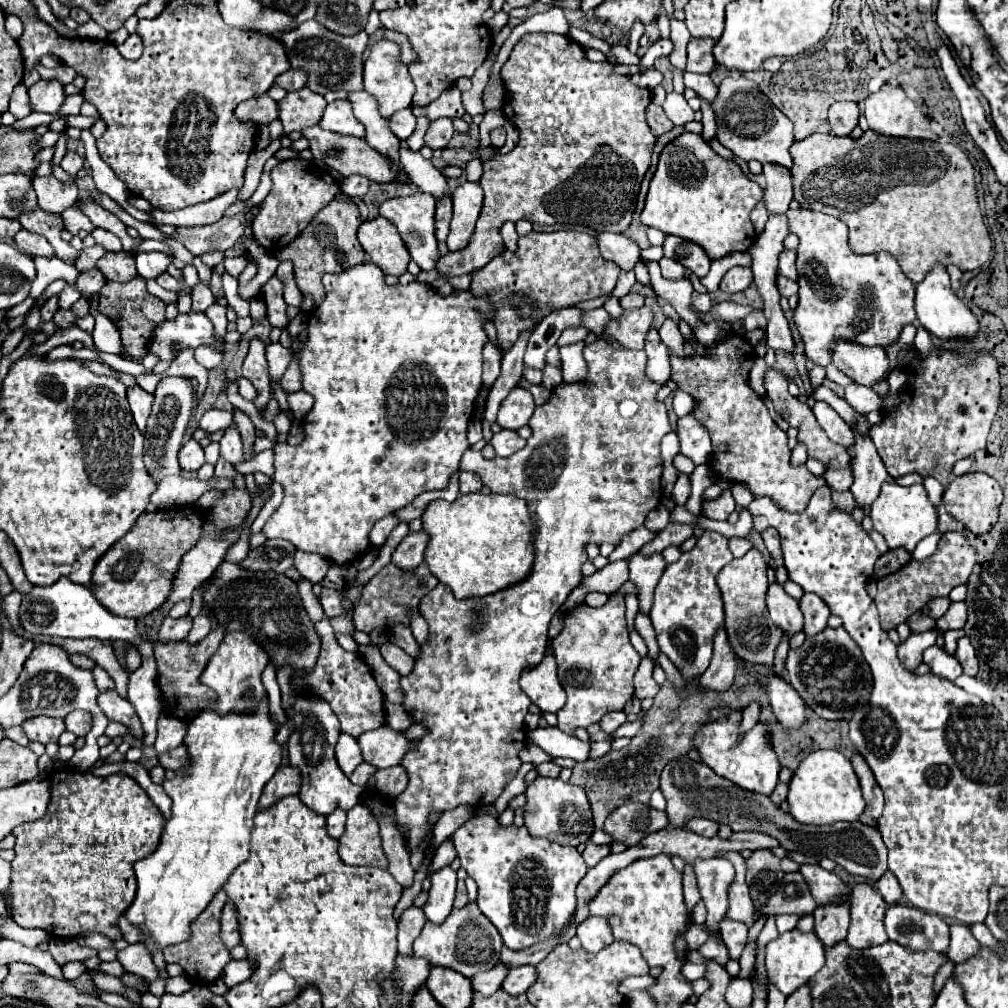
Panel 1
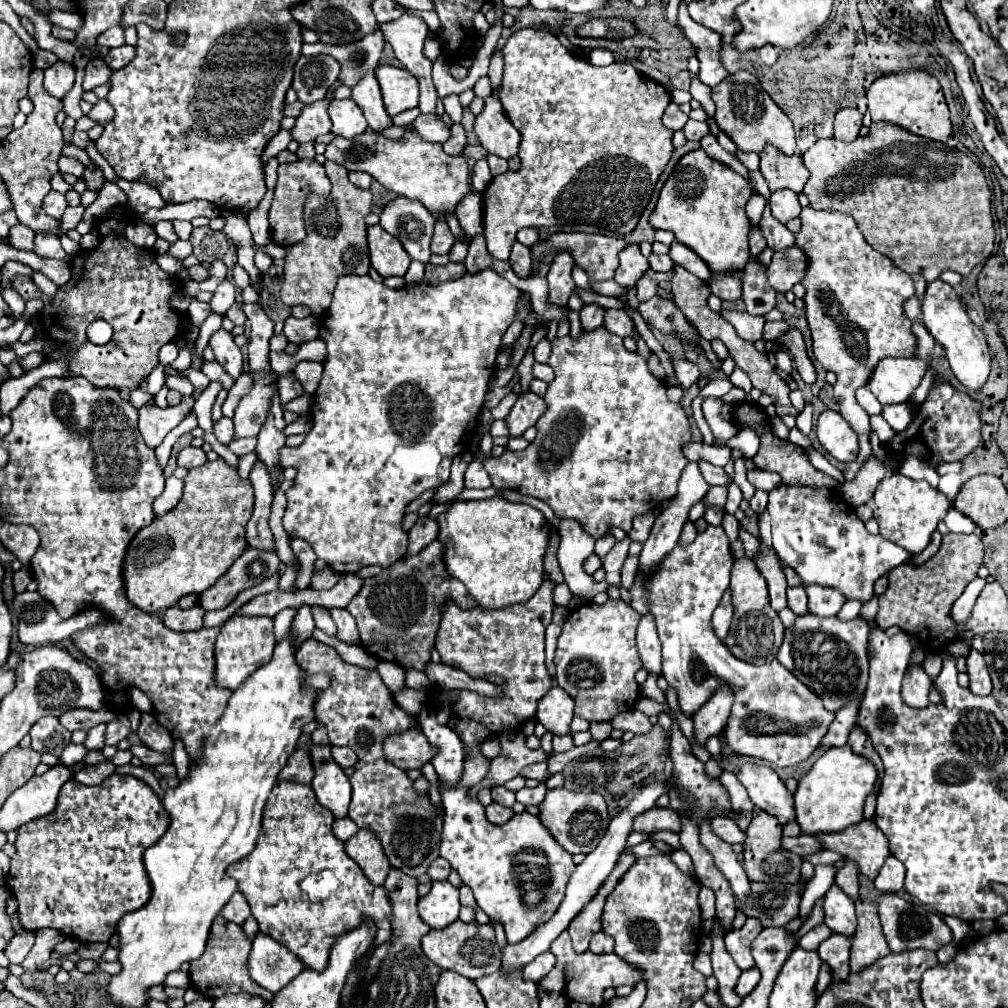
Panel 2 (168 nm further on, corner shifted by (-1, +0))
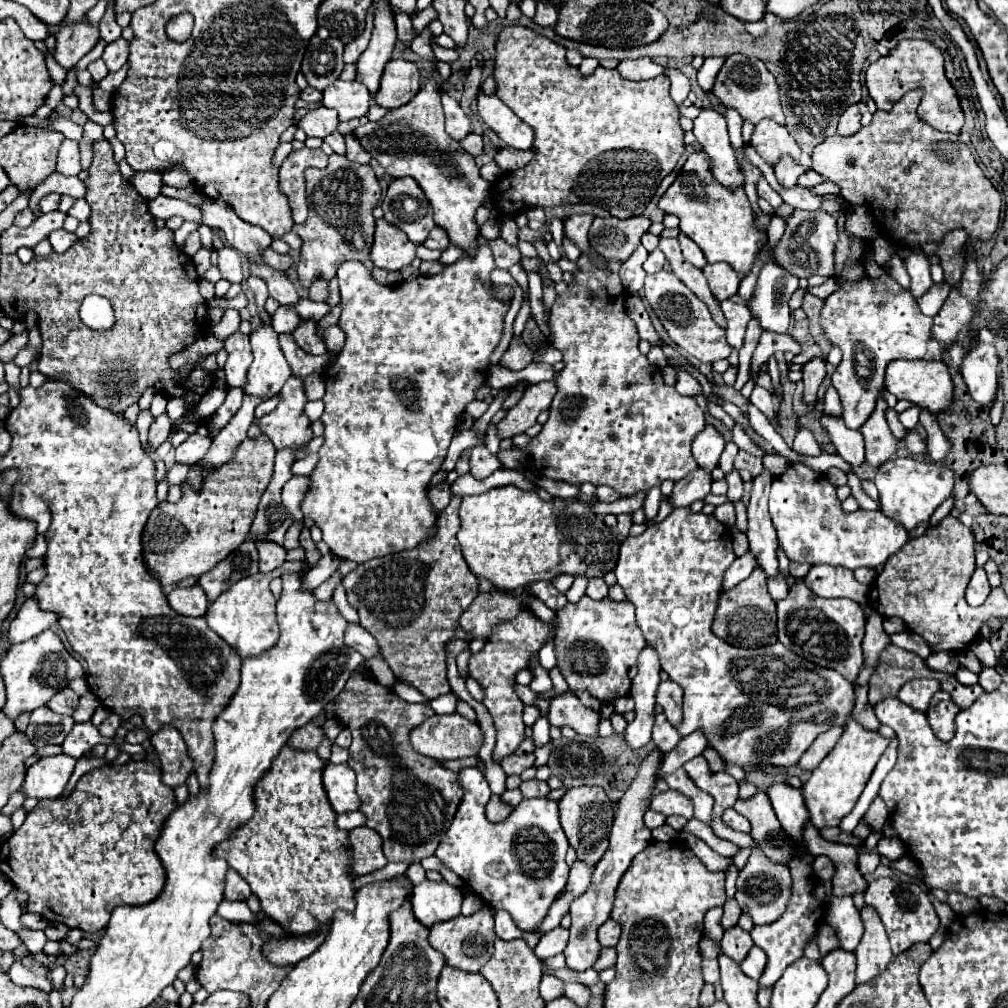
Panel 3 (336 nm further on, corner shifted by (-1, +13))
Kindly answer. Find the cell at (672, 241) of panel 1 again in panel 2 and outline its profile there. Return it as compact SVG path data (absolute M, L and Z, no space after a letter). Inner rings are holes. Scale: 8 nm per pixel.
M674 242L672 246L670 246L670 258L676 262L676 264L680 264L682 268L686 268L688 272L692 272L694 276L698 276L700 280L708 280L710 278L710 268L706 266L706 262L696 254L696 252L692 252L690 248L686 248L684 244L680 244L680 242Z

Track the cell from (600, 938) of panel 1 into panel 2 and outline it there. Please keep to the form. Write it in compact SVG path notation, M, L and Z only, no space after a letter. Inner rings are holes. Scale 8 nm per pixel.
M598 932L598 934L594 934L594 938L590 942L590 950L594 954L610 954L614 950L614 938L610 938L604 932Z

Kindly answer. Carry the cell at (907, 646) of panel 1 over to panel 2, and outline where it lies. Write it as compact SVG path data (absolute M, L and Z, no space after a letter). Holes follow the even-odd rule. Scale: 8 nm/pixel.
M910 666L902 682L902 700L914 708L926 708L928 688L930 688L928 674L920 666Z

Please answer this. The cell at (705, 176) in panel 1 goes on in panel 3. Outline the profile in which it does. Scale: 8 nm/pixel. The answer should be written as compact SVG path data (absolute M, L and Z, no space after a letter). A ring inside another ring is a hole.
M702 149L692 151L676 181L658 201L658 209L662 209L664 213L674 213L680 219L680 231L702 249L708 263L726 261L738 275L746 275L766 239L752 223L752 209L744 187L724 187L712 175L710 163L710 157Z

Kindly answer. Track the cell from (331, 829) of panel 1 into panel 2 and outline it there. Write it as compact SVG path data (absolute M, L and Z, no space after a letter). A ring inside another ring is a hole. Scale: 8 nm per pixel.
M340 818L334 822L334 834L336 834L336 838L340 838L344 842L348 838L352 838L356 832L358 832L358 826L350 818Z

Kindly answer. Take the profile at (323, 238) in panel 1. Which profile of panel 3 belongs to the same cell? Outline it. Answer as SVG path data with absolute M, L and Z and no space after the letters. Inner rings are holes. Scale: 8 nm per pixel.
M330 155L330 163L326 169L306 169L306 199L308 199L308 219L302 225L294 225L292 231L300 235L300 259L296 265L298 283L302 287L310 287L316 281L332 281L336 277L336 269L344 261L366 261L372 249L372 235L374 235L374 217L372 209L378 205L380 199L380 185L370 169L370 165L354 165L354 161L346 161L344 155Z

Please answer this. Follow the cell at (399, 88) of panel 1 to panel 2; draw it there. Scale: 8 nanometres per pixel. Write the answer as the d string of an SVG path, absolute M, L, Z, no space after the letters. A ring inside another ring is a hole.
M378 66L376 76L384 96L384 108L390 116L418 106L418 80L404 68Z

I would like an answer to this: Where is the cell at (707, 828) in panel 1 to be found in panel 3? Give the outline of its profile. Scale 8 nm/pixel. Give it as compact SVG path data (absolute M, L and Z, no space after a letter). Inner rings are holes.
M726 809L722 813L722 821L734 831L744 831L744 833L750 831L750 821L746 821L746 817L742 817L736 809Z

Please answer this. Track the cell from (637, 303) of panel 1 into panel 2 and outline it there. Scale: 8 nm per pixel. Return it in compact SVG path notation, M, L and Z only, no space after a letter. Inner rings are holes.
M644 276L644 278L638 280L636 290L638 290L638 300L640 300L640 302L646 302L646 300L650 300L652 296L656 296L656 292L658 292L658 284L656 284L656 280Z

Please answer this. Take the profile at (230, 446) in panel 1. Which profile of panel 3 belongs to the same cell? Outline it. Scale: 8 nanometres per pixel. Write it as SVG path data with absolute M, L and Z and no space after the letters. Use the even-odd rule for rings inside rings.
M260 325L250 335L250 343L254 361L248 369L246 385L242 389L250 397L270 399L278 395L284 383L290 379L290 365L282 355L282 349L278 345L278 333L272 327Z

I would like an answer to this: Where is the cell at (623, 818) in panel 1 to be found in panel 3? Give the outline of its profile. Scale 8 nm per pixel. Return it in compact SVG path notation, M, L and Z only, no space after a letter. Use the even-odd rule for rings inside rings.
M668 789L666 793L654 795L650 801L650 809L658 811L662 815L682 815L686 819L692 819L692 805L682 797L682 793Z

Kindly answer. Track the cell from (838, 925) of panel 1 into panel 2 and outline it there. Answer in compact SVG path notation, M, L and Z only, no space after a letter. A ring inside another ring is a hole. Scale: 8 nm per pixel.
M832 934L826 942L820 944L818 956L830 964L832 982L846 982L850 976L850 938Z

